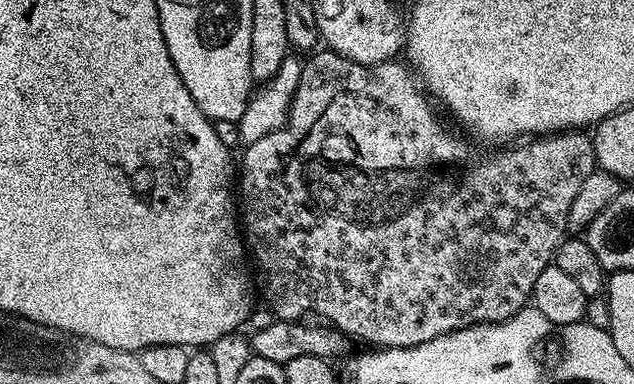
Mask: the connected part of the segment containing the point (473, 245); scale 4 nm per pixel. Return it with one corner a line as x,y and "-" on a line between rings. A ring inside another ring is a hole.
330,51
319,52
312,52
308,56
312,57
302,62
301,79
295,88
295,97
291,100
291,115
287,118
289,135
285,135
283,129
278,129
265,135
265,139
257,139
257,143
248,145
242,150
243,173
241,169
241,176
237,181
237,193
241,198
241,225
245,230
250,252
253,254
254,264
256,266
259,264
263,268
263,281
267,284
267,301
275,312
274,316
281,321
297,321
306,318
306,313
316,313
319,317
328,317
331,320
328,322
348,338
360,337
361,340
371,344
368,346
388,349
409,349
429,339
437,339
442,333
465,329
468,325
498,323
510,319
521,307
528,304
533,283
537,283
541,271
545,271
545,267
552,264
557,247
565,240
565,232
568,230
569,207
573,205
573,199
577,199
588,175
596,172
592,138
583,131
568,131
554,136
544,135
526,143
516,144
514,147
504,148
502,151
495,151
492,157
478,157
465,142
458,141
435,118
435,113
431,110
432,102
417,84
412,70
402,60
392,59
376,65
362,65
-
345,89
349,91
359,89
359,125
349,125
345,141
325,141
323,147
325,153
319,157
317,167
313,171
305,171
305,183
299,183
299,179
279,179
281,161
293,149
297,141
295,137
299,137
305,129
313,125
313,121
333,101
335,93
339,91
345,93

